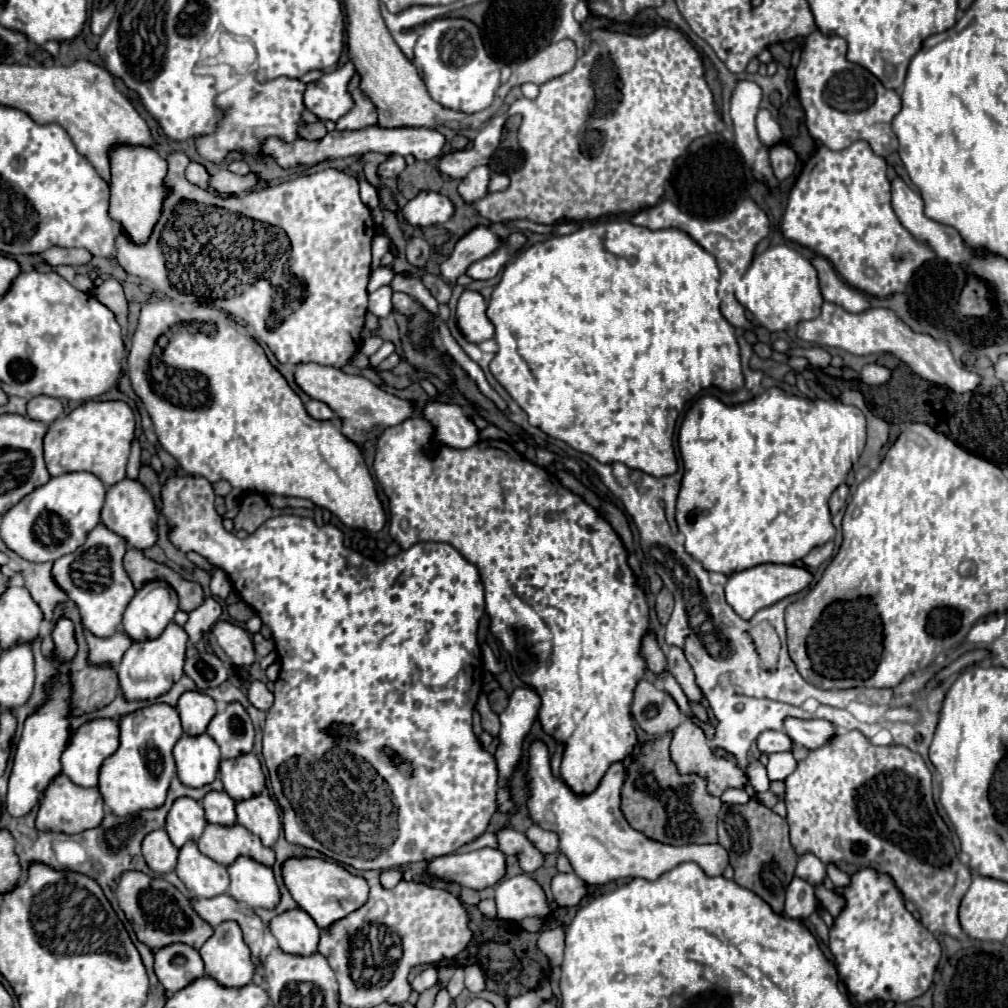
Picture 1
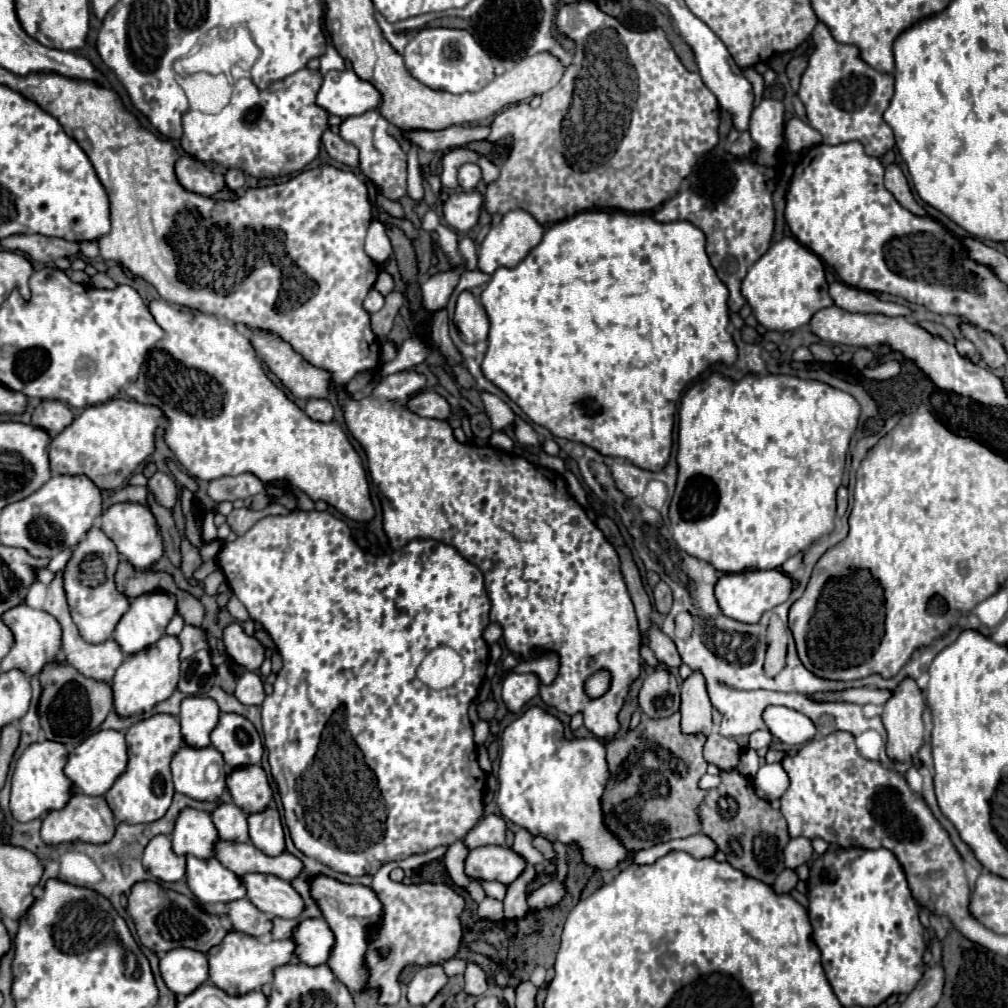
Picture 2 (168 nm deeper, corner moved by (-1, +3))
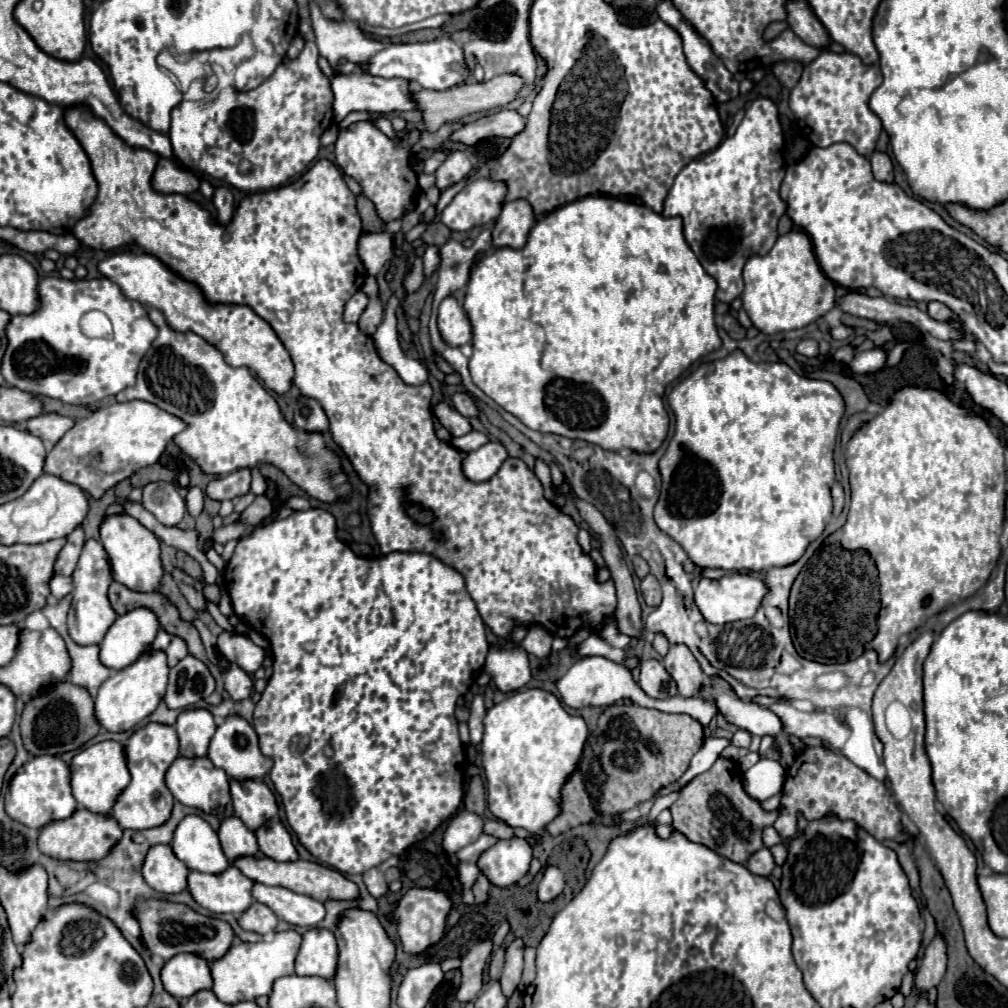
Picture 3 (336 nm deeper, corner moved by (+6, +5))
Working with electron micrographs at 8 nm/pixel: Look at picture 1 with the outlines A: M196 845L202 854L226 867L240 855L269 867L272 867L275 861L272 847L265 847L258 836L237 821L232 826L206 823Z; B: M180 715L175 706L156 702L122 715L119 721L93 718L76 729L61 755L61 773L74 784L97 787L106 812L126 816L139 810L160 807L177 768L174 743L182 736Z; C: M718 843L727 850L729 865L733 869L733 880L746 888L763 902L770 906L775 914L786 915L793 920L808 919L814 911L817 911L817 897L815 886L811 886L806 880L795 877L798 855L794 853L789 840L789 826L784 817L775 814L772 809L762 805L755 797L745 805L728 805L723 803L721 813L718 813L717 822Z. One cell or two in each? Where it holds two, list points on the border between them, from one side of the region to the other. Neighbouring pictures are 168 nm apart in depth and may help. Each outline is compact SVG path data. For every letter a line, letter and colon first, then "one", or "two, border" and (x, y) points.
A: one
B: two, border (118, 722), (119, 741), (116, 749), (99, 765), (97, 786)
C: two, border (794, 876), (785, 890), (783, 914)

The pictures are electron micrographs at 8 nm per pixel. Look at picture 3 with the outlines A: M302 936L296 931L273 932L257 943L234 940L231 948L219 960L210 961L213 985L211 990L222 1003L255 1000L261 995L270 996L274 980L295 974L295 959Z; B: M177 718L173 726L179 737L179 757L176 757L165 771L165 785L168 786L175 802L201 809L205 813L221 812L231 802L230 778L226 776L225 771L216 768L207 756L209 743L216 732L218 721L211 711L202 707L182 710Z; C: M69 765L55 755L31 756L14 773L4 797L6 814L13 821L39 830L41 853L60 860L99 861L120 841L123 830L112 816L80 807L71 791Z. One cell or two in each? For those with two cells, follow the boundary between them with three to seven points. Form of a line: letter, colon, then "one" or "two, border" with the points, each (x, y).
A: one
B: two, border (179, 756), (193, 756), (206, 756)
C: two, border (79, 806), (66, 818), (50, 820), (39, 830)

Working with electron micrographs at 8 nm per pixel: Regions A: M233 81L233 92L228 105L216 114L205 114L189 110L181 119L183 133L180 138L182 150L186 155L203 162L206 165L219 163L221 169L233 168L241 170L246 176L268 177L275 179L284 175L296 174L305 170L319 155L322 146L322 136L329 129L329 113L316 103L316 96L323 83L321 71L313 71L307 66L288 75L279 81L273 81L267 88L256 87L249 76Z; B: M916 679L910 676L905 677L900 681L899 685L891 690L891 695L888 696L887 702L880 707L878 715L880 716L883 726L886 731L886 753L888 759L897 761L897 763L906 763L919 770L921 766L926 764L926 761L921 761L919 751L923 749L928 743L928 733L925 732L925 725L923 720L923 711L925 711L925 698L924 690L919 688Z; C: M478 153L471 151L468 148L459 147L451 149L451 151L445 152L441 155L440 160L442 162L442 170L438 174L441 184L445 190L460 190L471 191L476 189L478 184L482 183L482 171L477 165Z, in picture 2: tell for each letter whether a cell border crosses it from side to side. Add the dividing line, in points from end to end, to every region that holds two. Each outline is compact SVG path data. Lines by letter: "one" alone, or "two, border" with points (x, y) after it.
A: one
B: one
C: two, border (476, 164), (474, 162), (465, 162), (458, 169), (456, 178), (459, 186)

